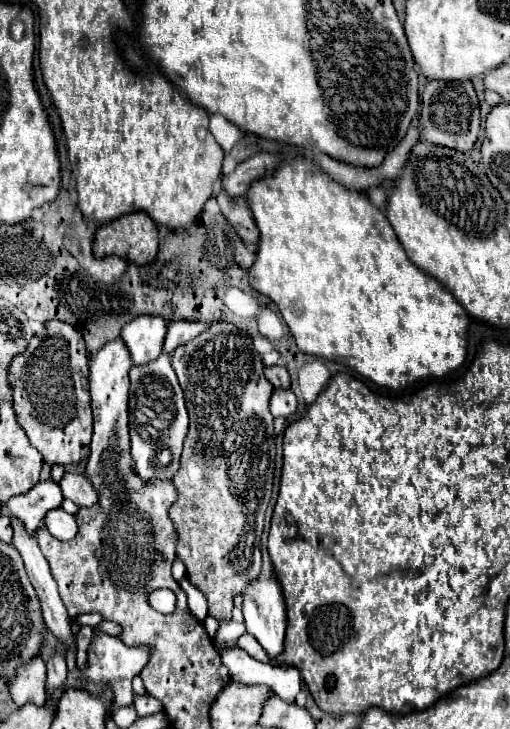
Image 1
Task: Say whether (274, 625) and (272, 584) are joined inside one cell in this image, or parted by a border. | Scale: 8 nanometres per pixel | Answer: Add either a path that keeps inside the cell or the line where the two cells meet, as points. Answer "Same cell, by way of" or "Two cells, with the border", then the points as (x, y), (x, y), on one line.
Same cell, by way of (273, 614)

